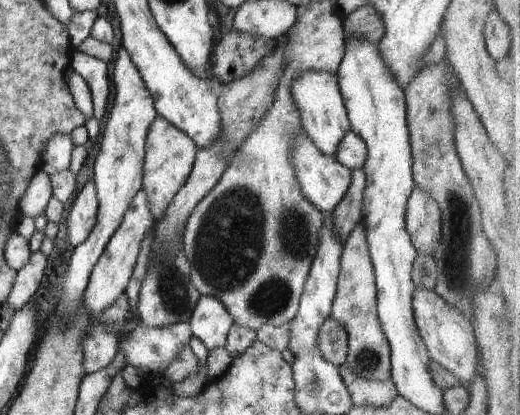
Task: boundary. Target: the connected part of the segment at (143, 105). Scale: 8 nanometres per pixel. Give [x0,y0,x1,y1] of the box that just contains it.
[58,44,158,324]

